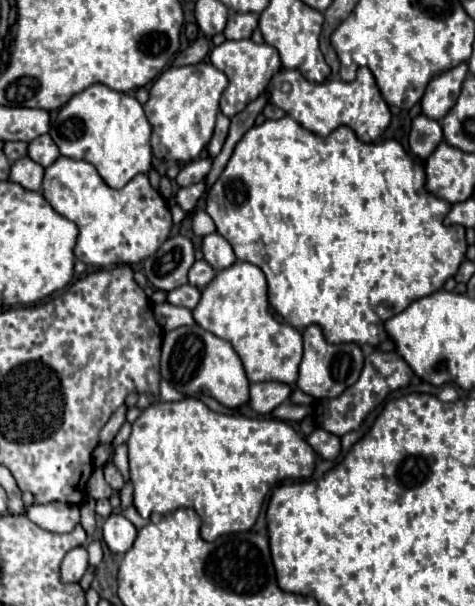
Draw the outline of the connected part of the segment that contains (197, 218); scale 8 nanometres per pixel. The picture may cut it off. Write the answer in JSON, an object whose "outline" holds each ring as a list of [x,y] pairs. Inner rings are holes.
{"outline":[[[203,208],[193,212],[193,230],[199,236],[207,236],[207,234],[215,232],[215,222],[211,220],[211,216]]]}

